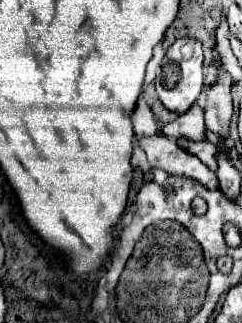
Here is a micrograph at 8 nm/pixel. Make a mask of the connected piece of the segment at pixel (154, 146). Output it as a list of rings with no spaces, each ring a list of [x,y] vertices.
[[[152,134],[140,138],[140,148],[146,152],[146,158],[152,168],[162,168],[172,176],[186,176],[198,180],[206,188],[216,188],[216,172],[204,168],[196,156],[186,154],[174,140],[164,134]]]

